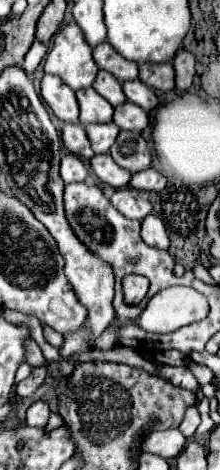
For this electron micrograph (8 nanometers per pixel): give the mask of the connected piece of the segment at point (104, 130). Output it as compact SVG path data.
M106 122L106 124L88 124L86 126L86 134L92 142L92 150L96 154L104 154L110 150L110 146L114 144L116 136L118 136L118 126L114 122Z

